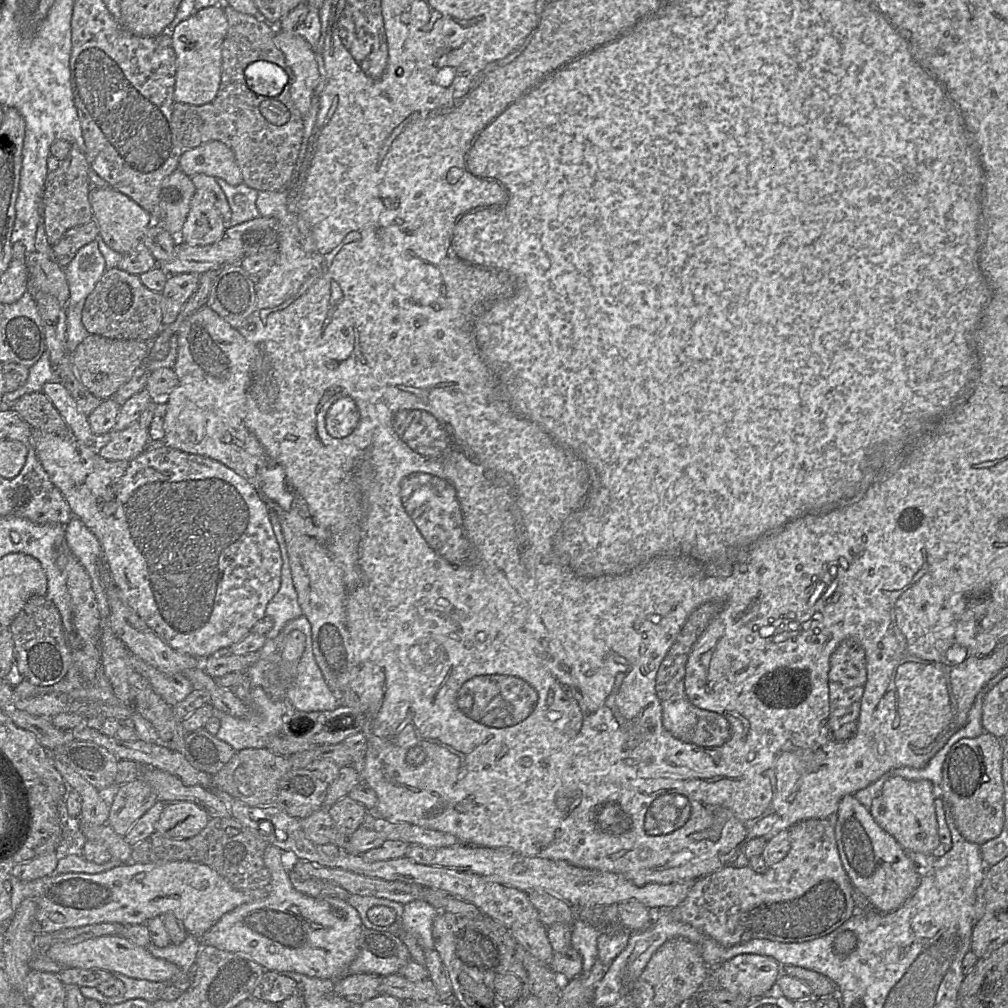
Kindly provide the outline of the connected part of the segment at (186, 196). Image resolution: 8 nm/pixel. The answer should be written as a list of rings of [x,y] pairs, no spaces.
[[[175,169],[161,184],[157,226],[179,237],[195,193],[192,179],[181,169]]]

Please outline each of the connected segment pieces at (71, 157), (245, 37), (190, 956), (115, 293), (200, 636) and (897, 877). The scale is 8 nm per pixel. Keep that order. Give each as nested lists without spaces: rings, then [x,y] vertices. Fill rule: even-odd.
[[[71,145],[69,154],[60,161],[58,168],[47,174],[41,198],[41,221],[51,246],[54,246],[68,230],[94,220],[89,202],[90,170],[91,167],[83,149],[77,145]]]
[[[229,5],[224,12],[228,29],[222,44],[218,92],[210,103],[200,106],[174,102],[172,122],[175,134],[184,150],[212,140],[223,142],[234,152],[245,185],[257,191],[279,191],[285,189],[291,180],[303,137],[303,117],[290,95],[294,74],[275,43],[276,29],[273,25],[240,13]],[[257,61],[274,63],[288,74],[289,80],[278,96],[265,97],[248,87],[244,70]]]
[[[188,934],[179,945],[170,943],[166,947],[159,948],[151,943],[147,949],[153,956],[176,964],[190,977],[202,946],[201,939]]]
[[[118,268],[106,270],[85,300],[82,324],[89,334],[151,342],[163,327],[162,295],[143,285],[138,275]]]
[[[32,430],[32,440],[39,461],[69,504],[73,515],[78,517],[101,543],[105,554],[105,566],[111,573],[123,601],[171,648],[201,660],[224,653],[246,637],[253,626],[266,616],[266,607],[281,585],[282,556],[271,523],[270,511],[256,489],[243,477],[216,460],[185,453],[166,445],[159,448],[147,447],[131,460],[109,461],[100,456],[98,447],[81,443],[71,433],[69,436],[60,437]]]
[[[846,795],[841,799],[834,817],[834,831],[844,870],[855,890],[863,894],[870,902],[871,908],[890,913],[899,909],[913,895],[922,877],[915,871],[907,851],[874,821],[869,809],[858,802],[854,795]]]

